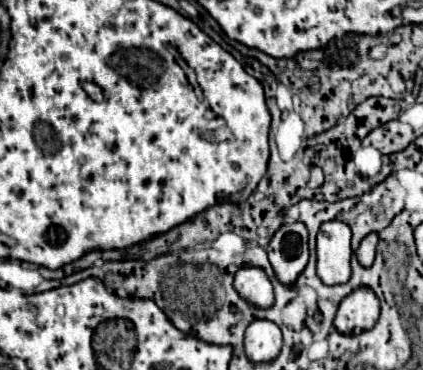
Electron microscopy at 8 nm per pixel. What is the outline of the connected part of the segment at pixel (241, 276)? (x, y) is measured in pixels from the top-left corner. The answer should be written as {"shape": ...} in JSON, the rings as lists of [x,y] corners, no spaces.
{"shape":[[[247,265],[237,269],[233,285],[239,295],[243,295],[243,299],[247,299],[249,303],[257,307],[273,305],[273,285],[261,267]]]}

